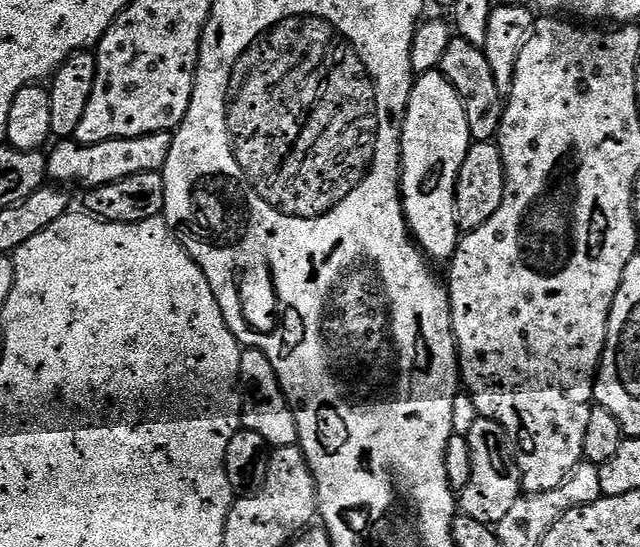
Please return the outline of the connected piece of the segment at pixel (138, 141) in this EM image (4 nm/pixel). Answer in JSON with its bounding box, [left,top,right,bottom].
[47,130,172,188]

